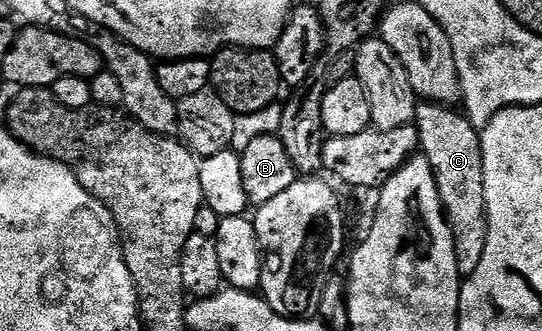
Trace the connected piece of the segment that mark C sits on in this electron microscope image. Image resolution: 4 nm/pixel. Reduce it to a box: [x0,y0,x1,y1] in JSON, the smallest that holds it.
[414,102,489,278]

